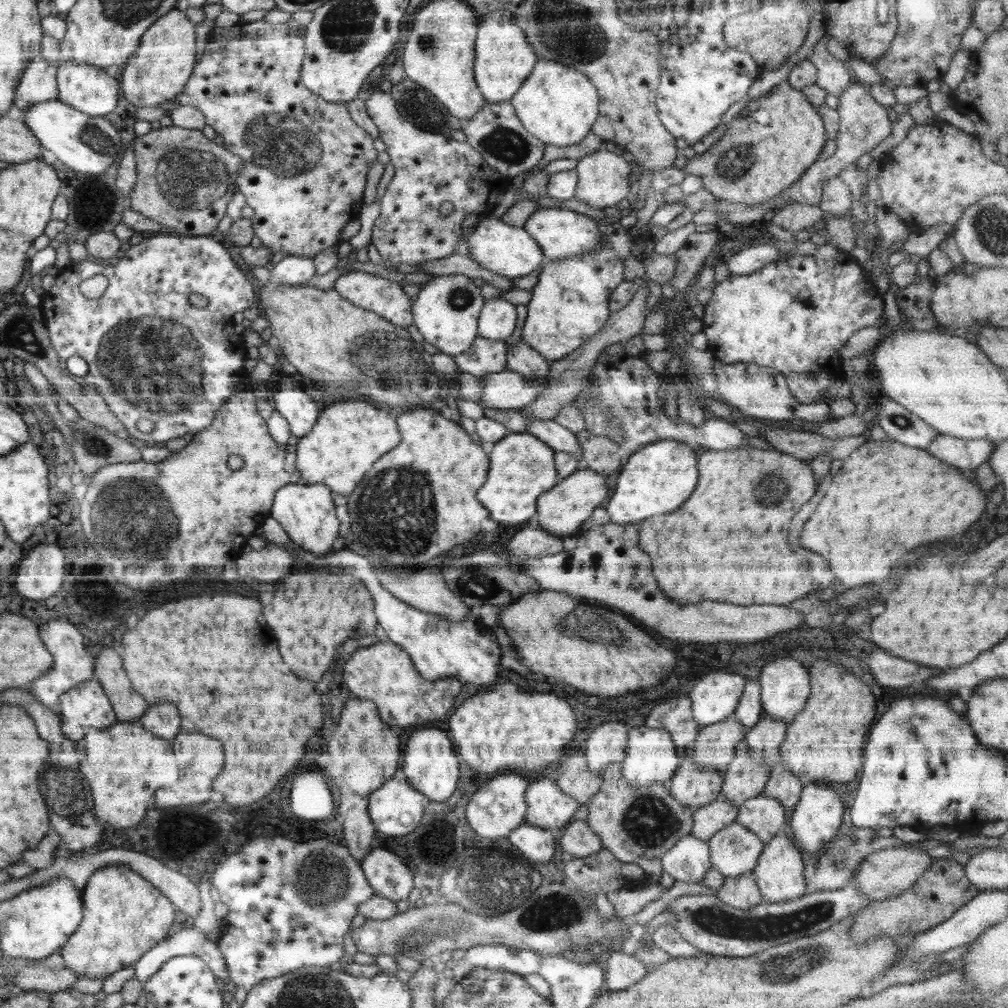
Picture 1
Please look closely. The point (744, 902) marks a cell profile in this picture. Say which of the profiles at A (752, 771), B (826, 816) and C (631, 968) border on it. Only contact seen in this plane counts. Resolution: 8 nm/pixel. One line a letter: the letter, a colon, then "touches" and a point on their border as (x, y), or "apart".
A: apart
B: apart
C: apart

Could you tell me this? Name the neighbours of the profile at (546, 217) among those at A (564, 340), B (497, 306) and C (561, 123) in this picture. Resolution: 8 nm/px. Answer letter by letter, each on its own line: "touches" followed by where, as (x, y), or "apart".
A: touches (579, 254)
B: apart
C: apart

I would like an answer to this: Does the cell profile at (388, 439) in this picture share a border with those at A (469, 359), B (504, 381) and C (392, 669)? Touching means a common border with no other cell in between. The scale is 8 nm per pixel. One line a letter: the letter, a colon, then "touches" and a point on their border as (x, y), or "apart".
A: apart
B: apart
C: apart

